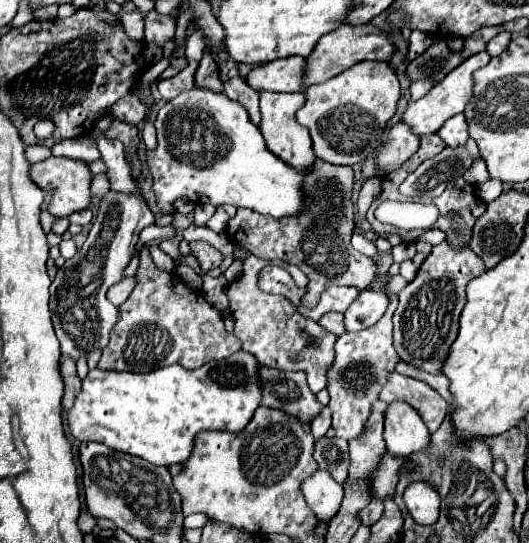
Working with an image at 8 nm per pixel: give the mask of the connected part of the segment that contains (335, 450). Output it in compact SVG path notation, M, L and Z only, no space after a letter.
M320 439L314 447L314 459L320 469L330 471L332 479L338 483L344 483L348 477L350 467L350 455L348 455L348 443L346 439Z

